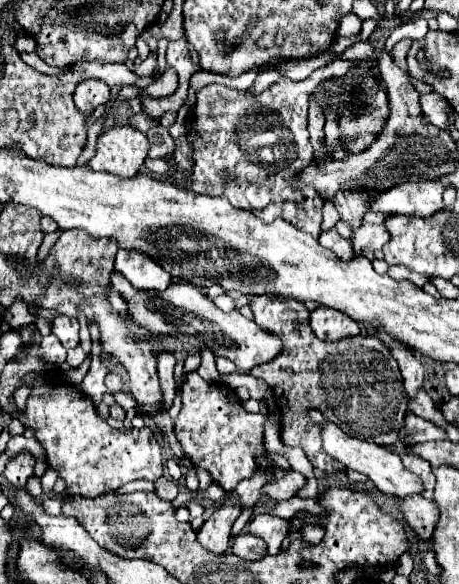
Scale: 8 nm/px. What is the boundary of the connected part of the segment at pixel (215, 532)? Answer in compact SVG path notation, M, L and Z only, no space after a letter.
M231 493L225 495L225 503L211 513L211 517L205 521L201 531L197 533L199 543L209 549L211 553L225 553L229 547L231 537L231 525L241 515L241 507L237 505L239 499L231 499Z

